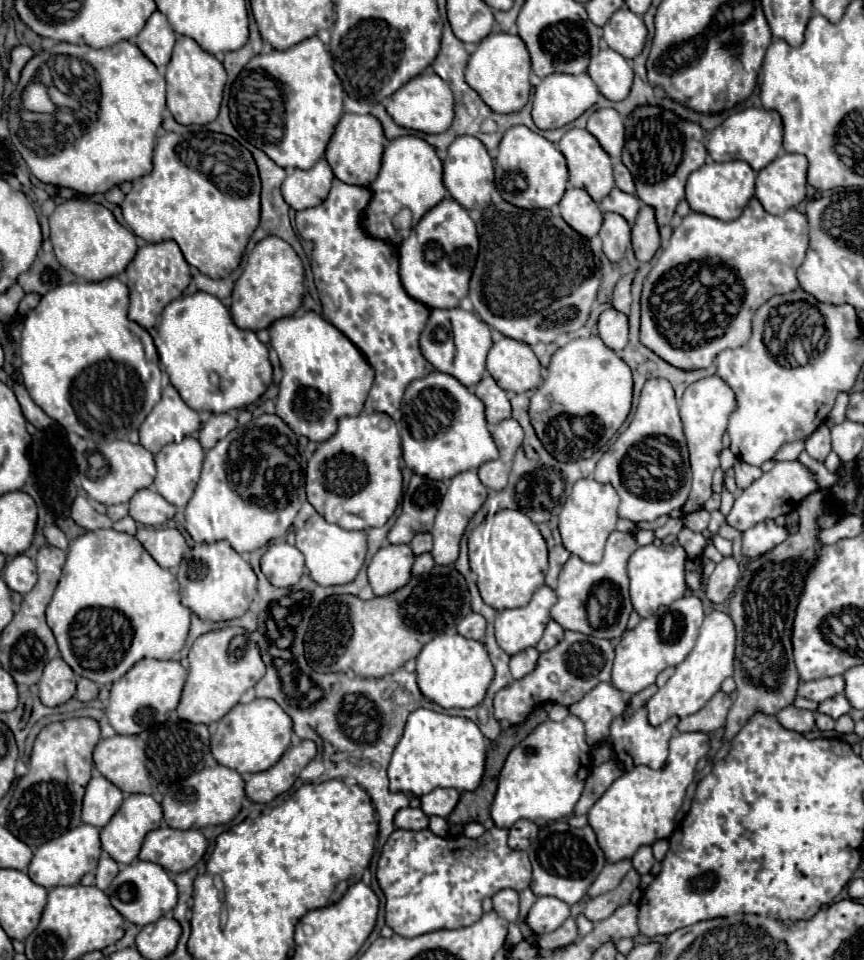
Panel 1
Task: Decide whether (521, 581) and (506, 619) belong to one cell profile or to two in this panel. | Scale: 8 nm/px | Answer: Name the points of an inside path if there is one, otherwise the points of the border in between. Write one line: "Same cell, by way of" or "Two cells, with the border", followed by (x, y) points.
Two cells, with the border (498, 611), (526, 606), (531, 601), (533, 594), (544, 585)

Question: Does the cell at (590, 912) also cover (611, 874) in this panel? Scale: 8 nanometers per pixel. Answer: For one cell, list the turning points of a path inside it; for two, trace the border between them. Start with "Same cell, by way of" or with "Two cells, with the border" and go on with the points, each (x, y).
Two cells, with the border (588, 897), (614, 890), (614, 887), (621, 883), (625, 874), (632, 867)

